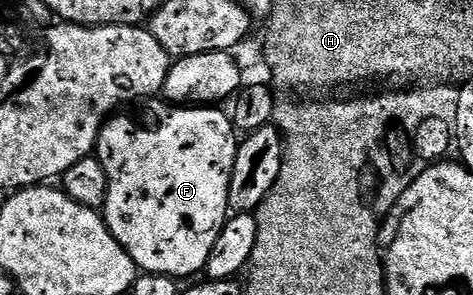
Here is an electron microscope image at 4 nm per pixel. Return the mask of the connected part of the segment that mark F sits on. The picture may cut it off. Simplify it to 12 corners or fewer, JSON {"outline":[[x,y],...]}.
{"outline":[[213,105],[114,114],[105,224],[142,272],[206,270],[239,135]]}

